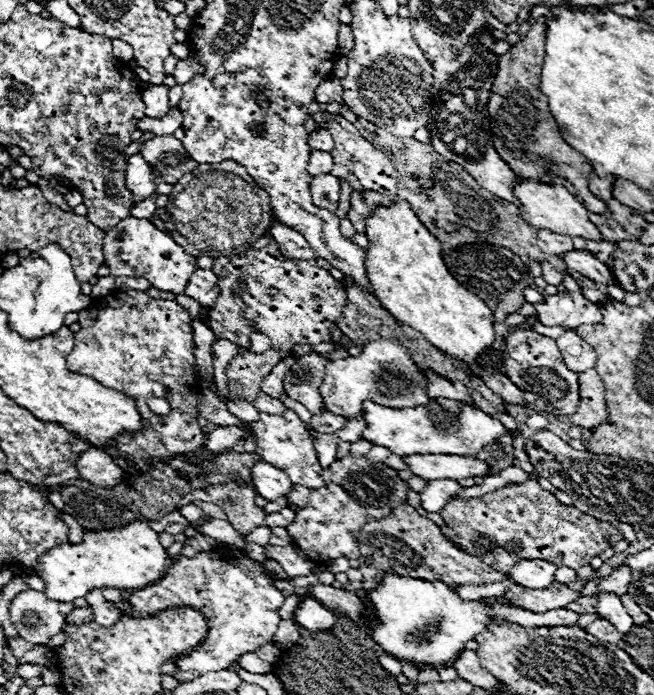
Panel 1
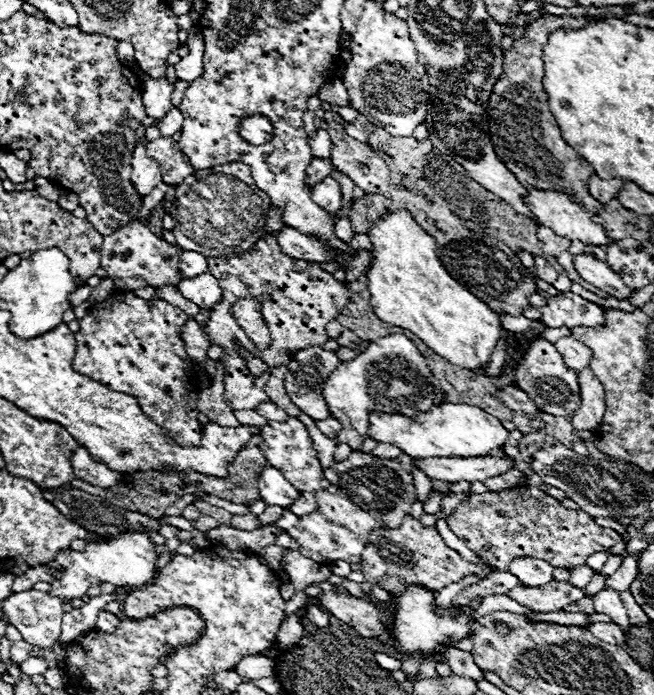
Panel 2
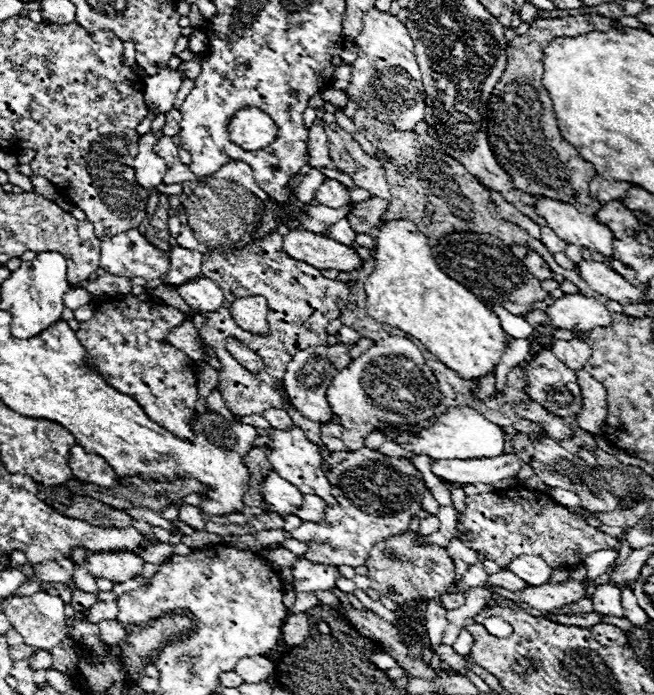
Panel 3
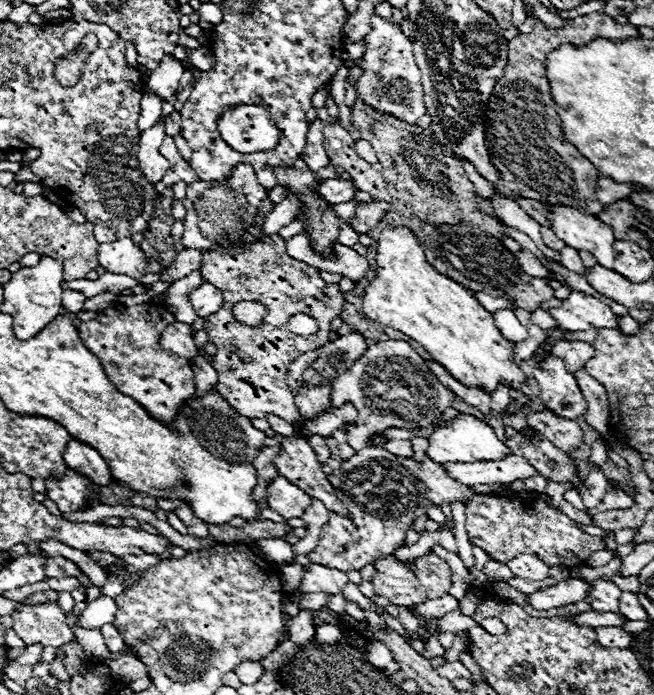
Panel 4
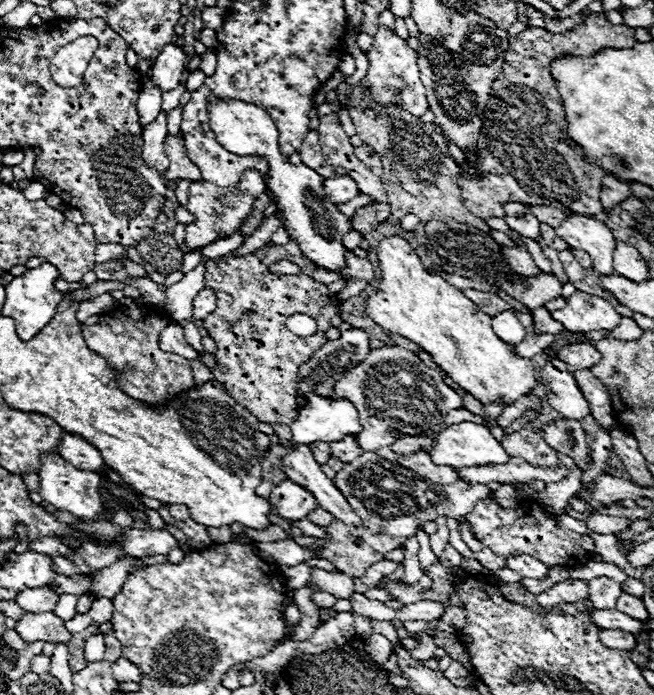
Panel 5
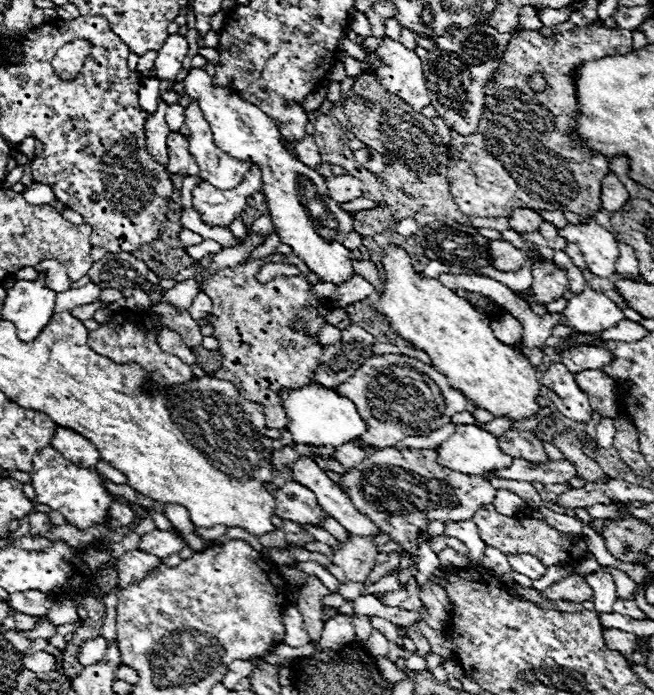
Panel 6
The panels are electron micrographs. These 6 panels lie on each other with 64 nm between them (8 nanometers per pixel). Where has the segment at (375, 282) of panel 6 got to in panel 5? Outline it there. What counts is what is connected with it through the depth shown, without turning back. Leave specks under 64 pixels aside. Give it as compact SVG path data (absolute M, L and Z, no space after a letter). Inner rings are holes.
M346 250L346 268L342 270L342 276L346 276L346 278L360 278L360 280L366 280L370 284L376 280L374 266L366 258L354 256L350 250Z

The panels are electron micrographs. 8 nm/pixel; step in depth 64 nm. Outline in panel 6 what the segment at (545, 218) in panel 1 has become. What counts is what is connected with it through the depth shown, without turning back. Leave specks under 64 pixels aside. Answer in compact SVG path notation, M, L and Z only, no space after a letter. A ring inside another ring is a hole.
M588 222L584 226L566 226L560 230L560 236L580 246L592 274L600 278L610 278L616 274L618 240L606 228L596 222Z

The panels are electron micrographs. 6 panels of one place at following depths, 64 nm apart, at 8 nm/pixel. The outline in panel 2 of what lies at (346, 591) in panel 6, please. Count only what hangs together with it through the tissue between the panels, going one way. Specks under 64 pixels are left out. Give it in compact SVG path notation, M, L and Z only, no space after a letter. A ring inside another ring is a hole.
M288 550L284 556L284 570L290 574L290 582L292 586L302 592L312 584L318 582L328 582L328 576L332 574L330 568L326 568L324 564L316 564L308 558L304 558L300 552L296 550Z

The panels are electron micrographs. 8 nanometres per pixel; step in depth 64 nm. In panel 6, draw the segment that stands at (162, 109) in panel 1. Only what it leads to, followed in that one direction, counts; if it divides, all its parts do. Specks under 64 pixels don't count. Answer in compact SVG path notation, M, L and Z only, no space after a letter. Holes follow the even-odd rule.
M170 34L154 62L154 76L160 80L170 80L174 84L174 78L182 68L182 60L184 60L186 52L188 52L186 36Z

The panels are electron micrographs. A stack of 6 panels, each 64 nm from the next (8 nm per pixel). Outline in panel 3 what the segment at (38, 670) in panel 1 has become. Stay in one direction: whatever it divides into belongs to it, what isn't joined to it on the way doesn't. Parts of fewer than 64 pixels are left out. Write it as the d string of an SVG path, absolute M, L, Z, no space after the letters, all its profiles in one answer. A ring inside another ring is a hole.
M38 650L34 660L32 660L32 670L40 670L40 668L52 668L52 654L50 652L44 652L44 650Z

